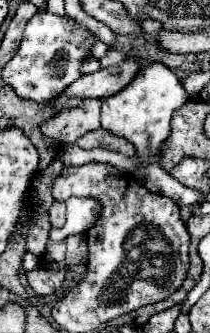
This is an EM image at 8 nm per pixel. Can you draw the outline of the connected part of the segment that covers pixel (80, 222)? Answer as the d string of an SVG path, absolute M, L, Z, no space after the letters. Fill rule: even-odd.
M67 199L67 223L61 229L63 239L69 235L89 231L101 213L101 203L97 199Z

